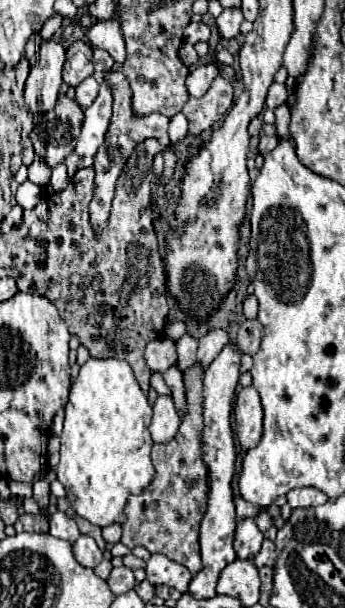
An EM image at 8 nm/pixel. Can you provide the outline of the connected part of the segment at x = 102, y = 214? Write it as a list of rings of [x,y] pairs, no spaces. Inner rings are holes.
[[[107,71],[105,77],[111,81],[111,89],[113,89],[113,117],[111,117],[111,125],[109,125],[107,135],[105,135],[105,143],[99,147],[99,151],[95,155],[95,163],[93,163],[93,169],[95,169],[95,193],[93,193],[93,199],[89,203],[89,215],[91,215],[91,227],[93,227],[95,235],[99,235],[105,229],[105,223],[109,219],[113,193],[115,193],[115,181],[117,181],[125,161],[129,159],[133,147],[139,141],[145,141],[149,137],[159,139],[159,143],[163,147],[167,147],[171,143],[169,135],[167,135],[169,119],[165,115],[161,115],[161,113],[147,115],[147,117],[133,115],[133,111],[131,111],[131,89],[129,89],[129,83],[127,83],[125,75],[121,71],[117,71],[117,73]]]

